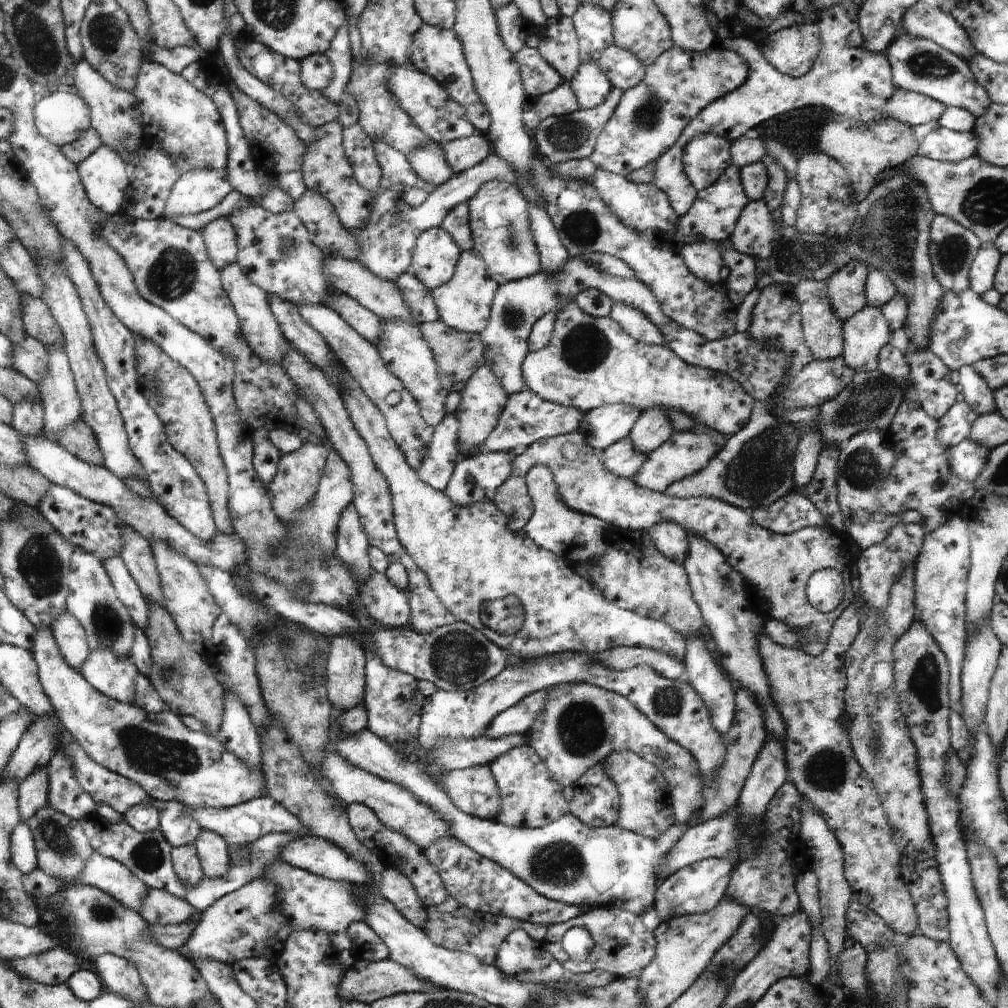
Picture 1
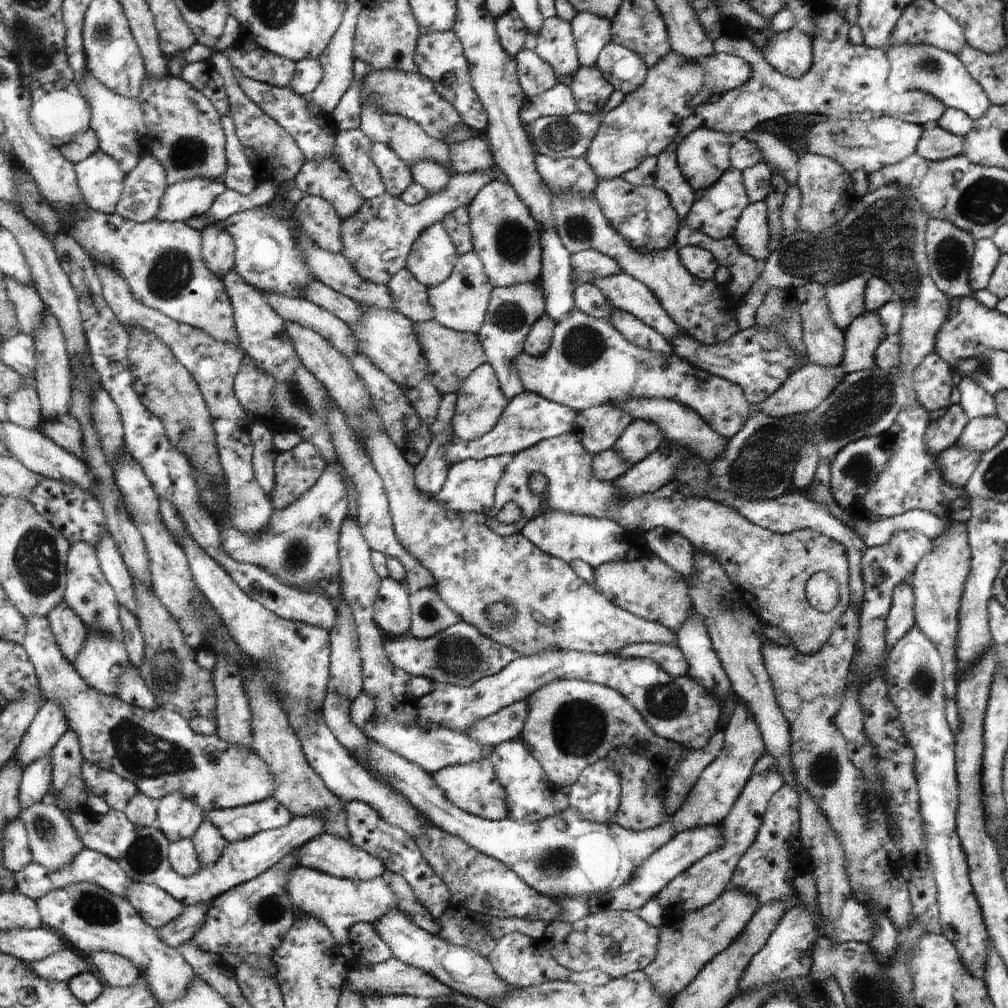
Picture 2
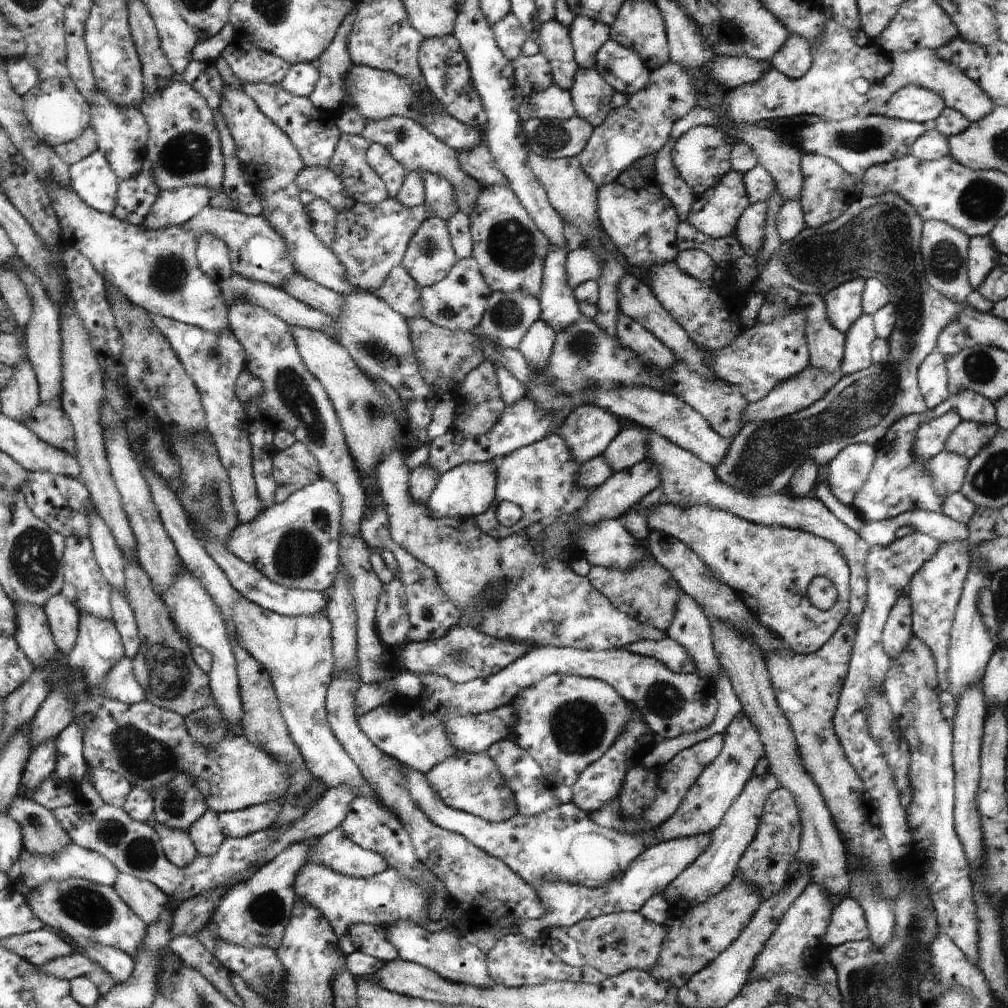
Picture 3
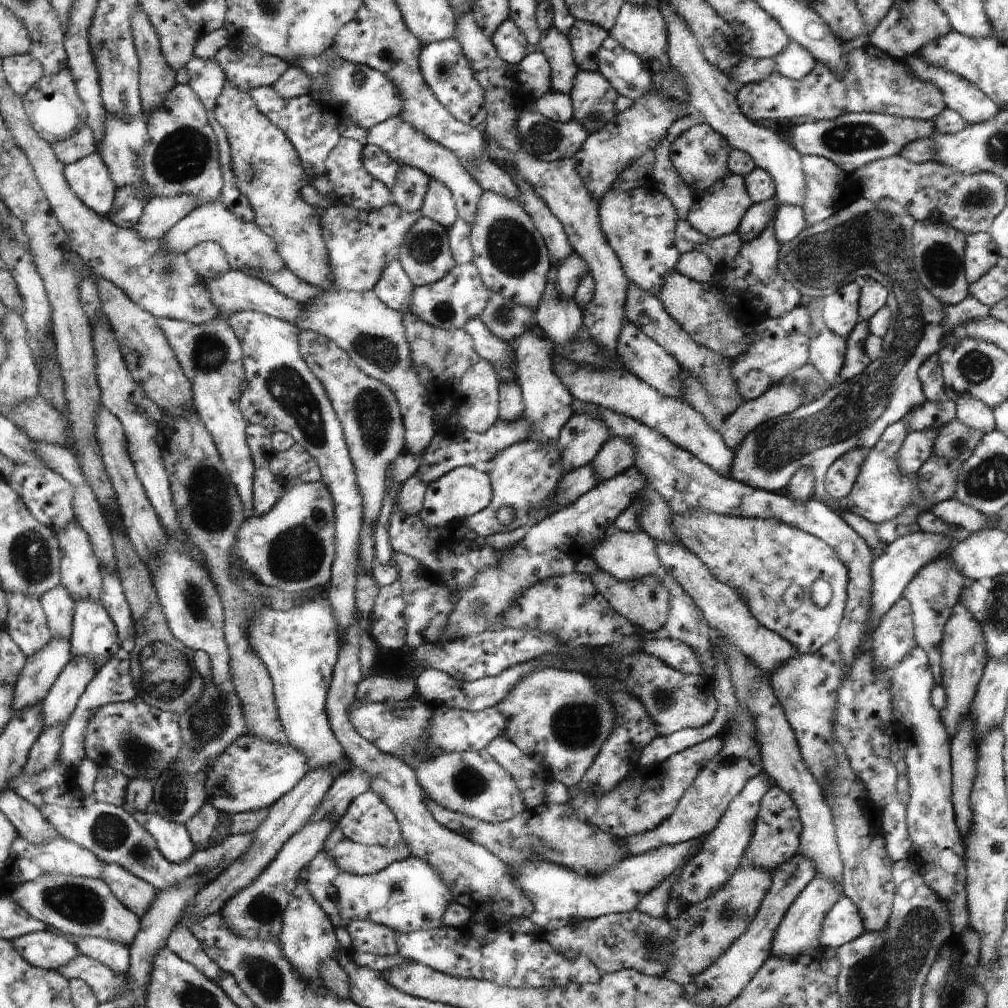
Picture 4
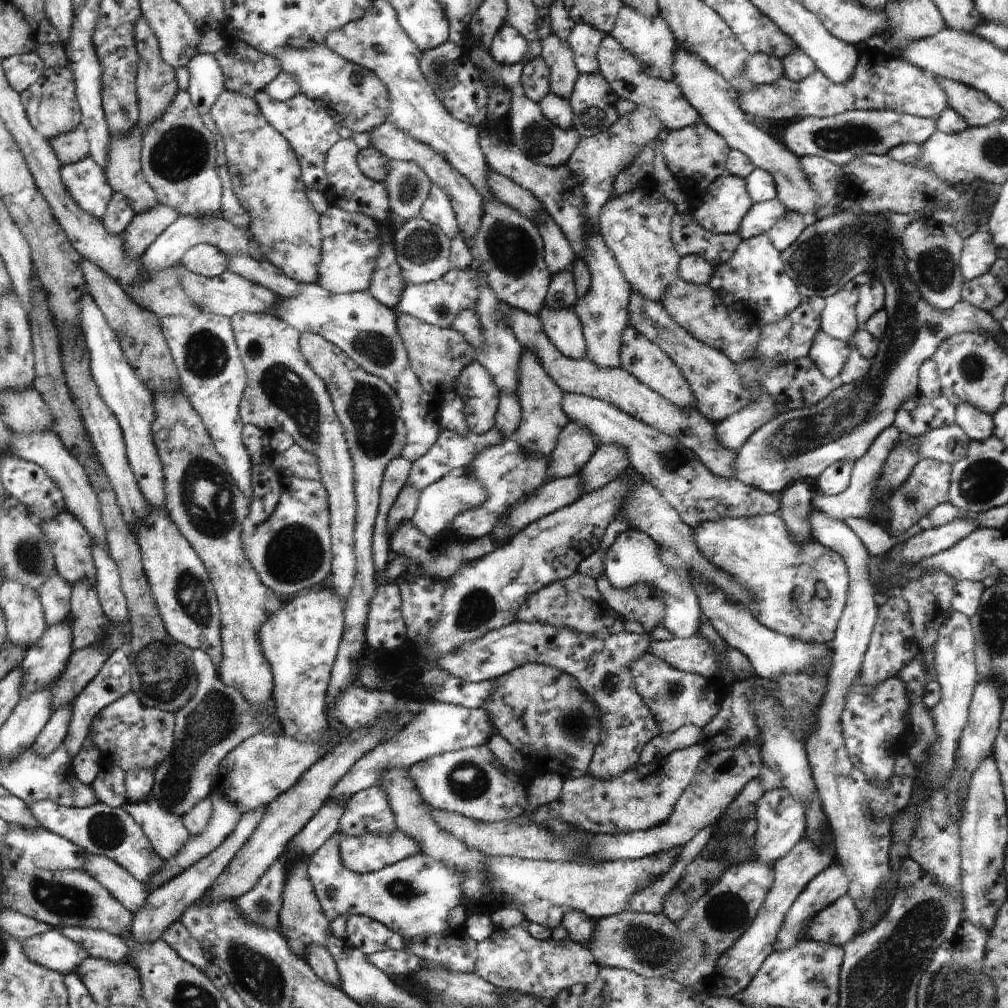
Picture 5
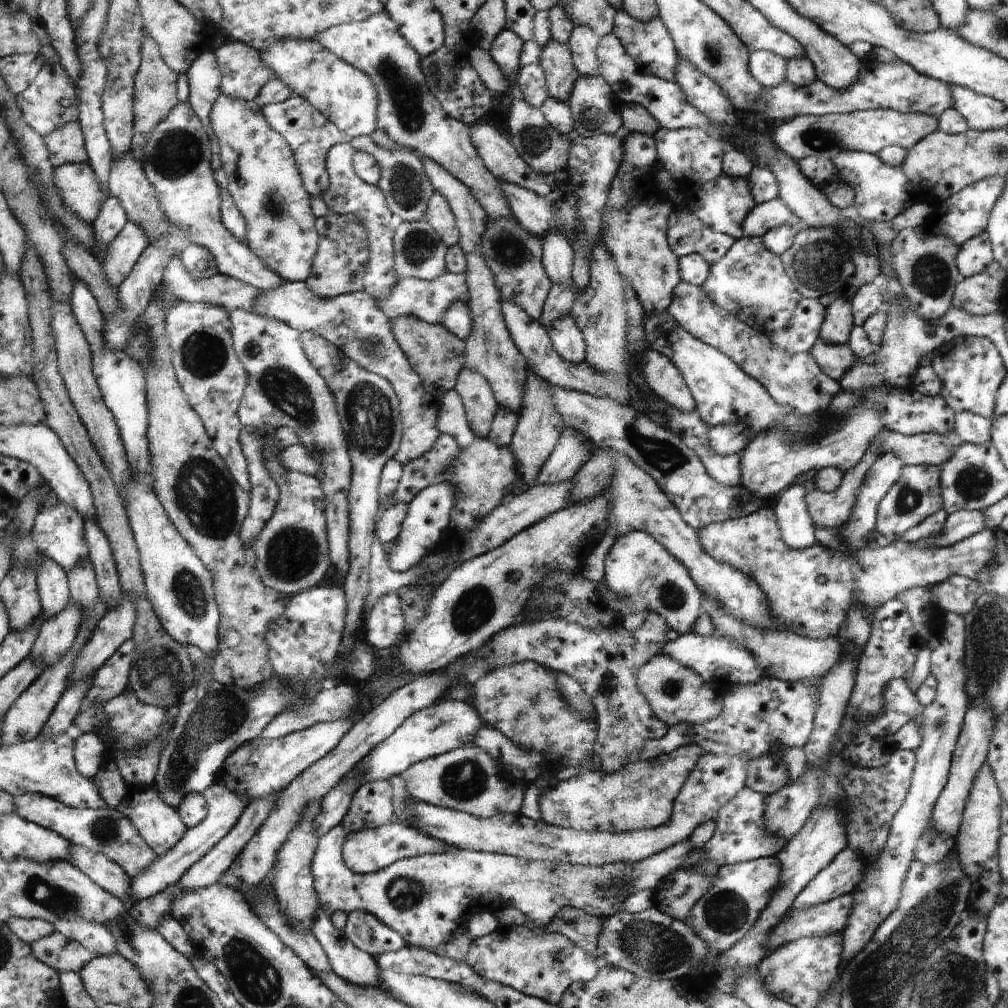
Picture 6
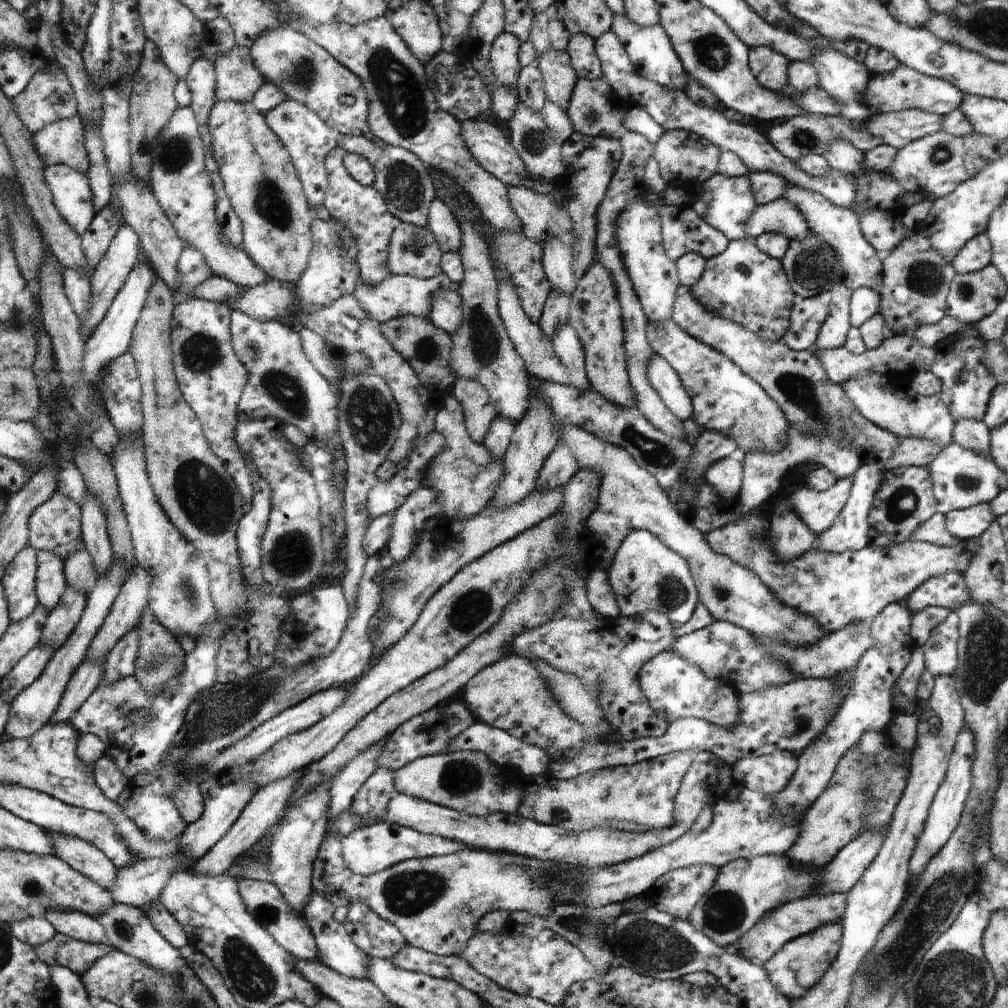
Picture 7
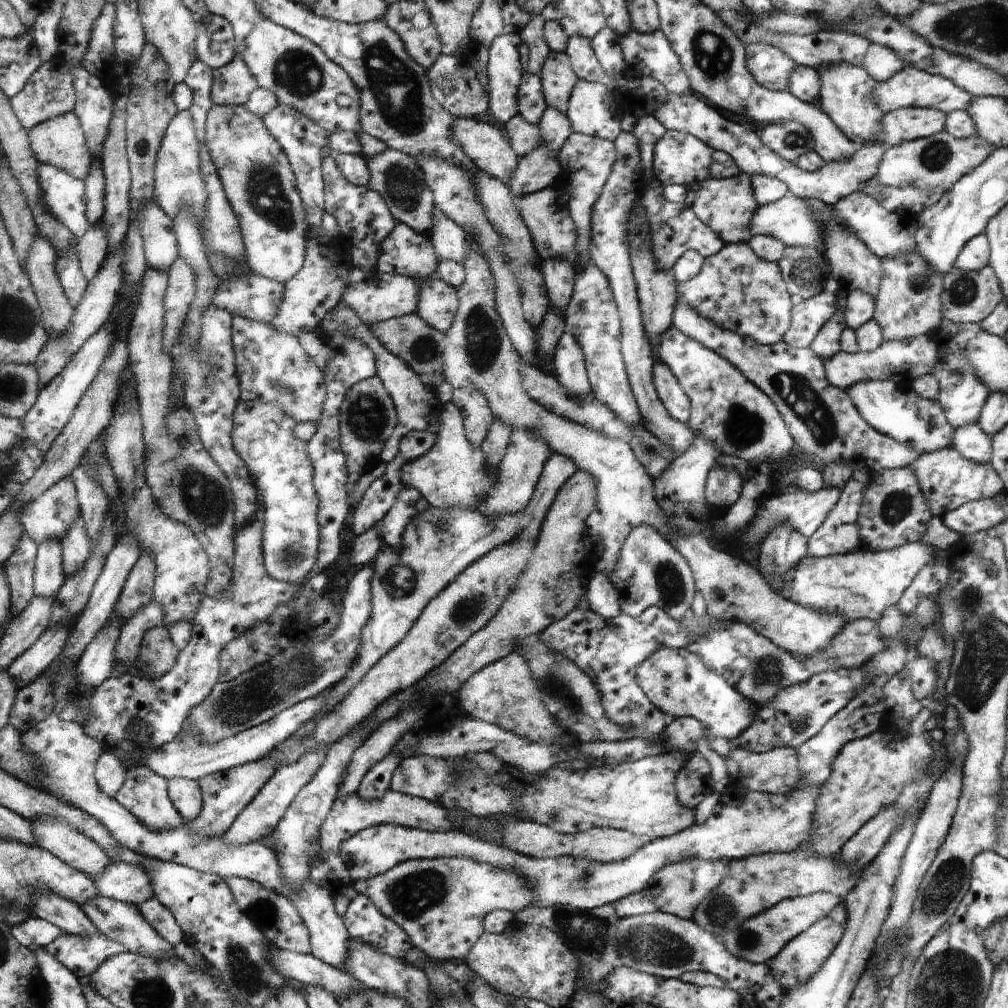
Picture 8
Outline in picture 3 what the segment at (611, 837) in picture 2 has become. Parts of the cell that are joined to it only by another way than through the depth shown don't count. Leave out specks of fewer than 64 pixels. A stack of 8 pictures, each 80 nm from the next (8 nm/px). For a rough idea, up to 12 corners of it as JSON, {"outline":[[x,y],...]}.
{"outline":[[407,769],[439,828],[528,884],[597,888],[620,878],[656,831],[603,828],[573,803],[493,822],[446,805]]}

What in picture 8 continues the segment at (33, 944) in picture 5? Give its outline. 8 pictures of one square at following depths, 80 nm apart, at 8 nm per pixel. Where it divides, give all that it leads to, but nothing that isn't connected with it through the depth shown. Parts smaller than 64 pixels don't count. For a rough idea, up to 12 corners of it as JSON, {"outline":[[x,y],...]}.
{"outline":[[62,933],[44,950],[81,978],[125,948]]}

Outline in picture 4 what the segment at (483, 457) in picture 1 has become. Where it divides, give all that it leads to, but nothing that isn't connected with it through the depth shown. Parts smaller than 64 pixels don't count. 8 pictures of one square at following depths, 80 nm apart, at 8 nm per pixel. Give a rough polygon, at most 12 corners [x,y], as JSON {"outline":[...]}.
{"outline":[[458,467],[429,482],[418,516],[430,527],[488,509],[486,472]]}

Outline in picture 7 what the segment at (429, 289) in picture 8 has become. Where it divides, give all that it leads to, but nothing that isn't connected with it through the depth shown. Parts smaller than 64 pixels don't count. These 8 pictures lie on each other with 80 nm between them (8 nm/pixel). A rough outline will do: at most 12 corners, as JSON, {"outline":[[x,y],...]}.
{"outline":[[460,292],[435,295],[427,318],[456,334],[463,320]]}

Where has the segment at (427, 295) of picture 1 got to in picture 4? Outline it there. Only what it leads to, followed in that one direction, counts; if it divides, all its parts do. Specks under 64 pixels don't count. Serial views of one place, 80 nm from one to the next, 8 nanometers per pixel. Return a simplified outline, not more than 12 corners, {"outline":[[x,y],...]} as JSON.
{"outline":[[400,260],[373,291],[391,309],[411,312],[414,287]]}

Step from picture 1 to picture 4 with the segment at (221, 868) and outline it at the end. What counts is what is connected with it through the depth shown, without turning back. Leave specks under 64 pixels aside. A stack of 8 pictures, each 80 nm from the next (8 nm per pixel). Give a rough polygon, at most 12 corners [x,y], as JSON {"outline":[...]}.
{"outline":[[206,802],[185,824],[196,849],[207,849],[219,836],[221,817]]}

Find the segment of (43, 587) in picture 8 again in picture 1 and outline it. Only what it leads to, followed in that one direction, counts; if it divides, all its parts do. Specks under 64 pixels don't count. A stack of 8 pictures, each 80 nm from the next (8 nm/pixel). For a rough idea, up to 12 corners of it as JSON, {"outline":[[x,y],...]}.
{"outline":[[66,610],[50,629],[80,672],[91,654],[85,628]]}

